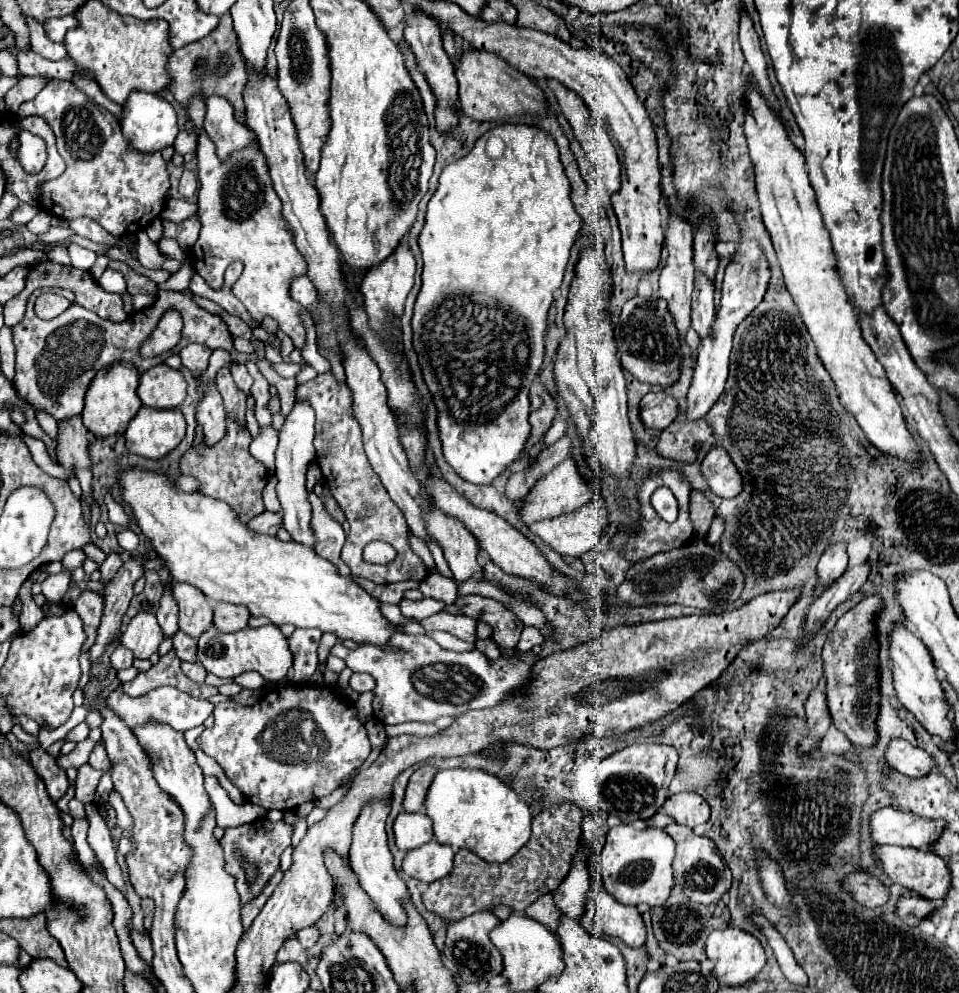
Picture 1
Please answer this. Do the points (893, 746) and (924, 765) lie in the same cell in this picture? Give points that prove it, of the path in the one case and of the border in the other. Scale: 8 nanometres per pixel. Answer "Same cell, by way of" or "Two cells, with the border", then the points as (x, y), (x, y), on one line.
Same cell, by way of (894, 750)

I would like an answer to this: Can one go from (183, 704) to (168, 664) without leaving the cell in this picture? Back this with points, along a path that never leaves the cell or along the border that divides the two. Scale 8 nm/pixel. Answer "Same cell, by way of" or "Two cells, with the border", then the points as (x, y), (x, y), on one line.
Two cells, with the border (120, 688), (127, 695), (136, 697), (162, 686), (171, 686), (183, 693), (188, 693), (195, 699), (210, 700)

